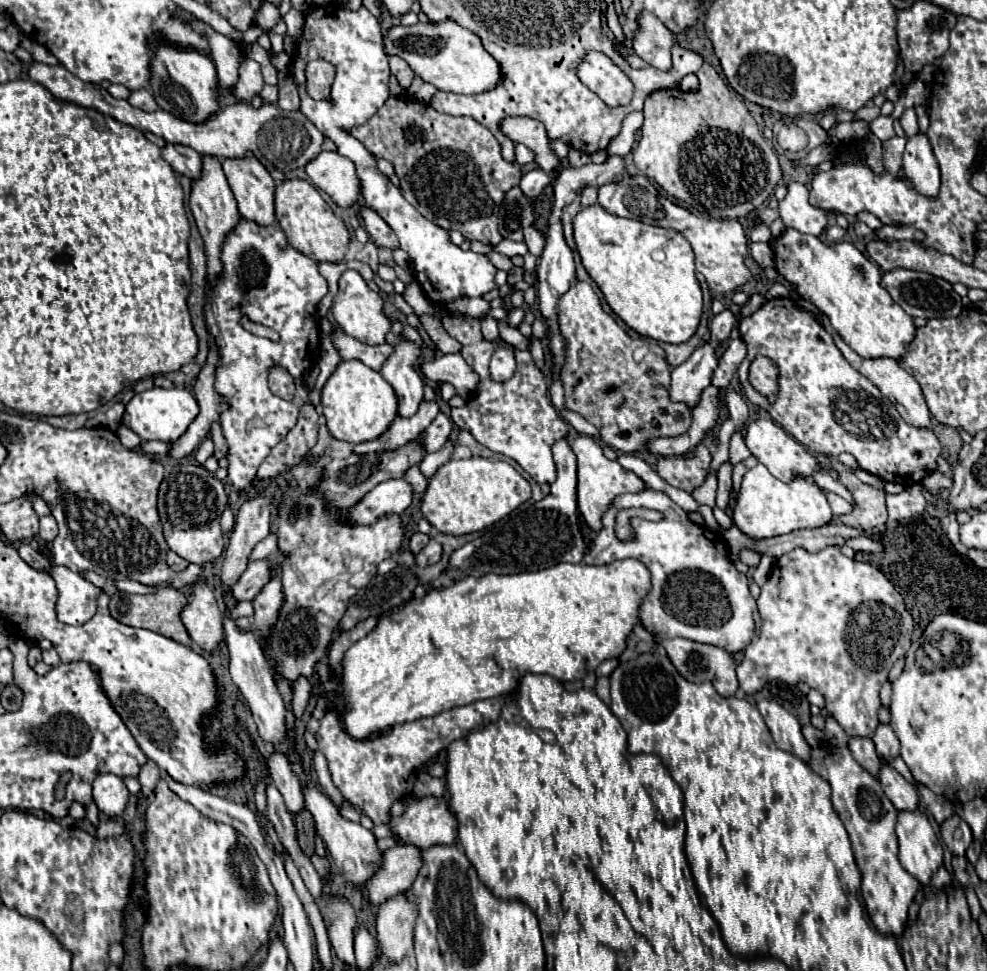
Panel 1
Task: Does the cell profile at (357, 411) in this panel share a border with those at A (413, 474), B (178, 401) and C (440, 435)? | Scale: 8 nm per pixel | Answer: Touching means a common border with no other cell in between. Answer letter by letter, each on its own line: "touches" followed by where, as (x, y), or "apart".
A: apart
B: apart
C: apart

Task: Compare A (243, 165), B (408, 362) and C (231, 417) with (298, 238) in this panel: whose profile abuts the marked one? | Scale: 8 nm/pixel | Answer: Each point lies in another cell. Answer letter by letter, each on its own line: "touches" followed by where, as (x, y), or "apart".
A: touches (274, 205)
B: apart
C: touches (293, 246)

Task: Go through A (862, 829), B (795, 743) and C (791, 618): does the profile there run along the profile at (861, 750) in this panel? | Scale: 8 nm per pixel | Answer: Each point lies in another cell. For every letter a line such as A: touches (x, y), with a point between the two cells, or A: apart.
A: touches (860, 764)
B: apart
C: touches (861, 736)

